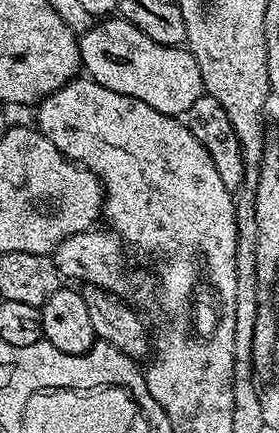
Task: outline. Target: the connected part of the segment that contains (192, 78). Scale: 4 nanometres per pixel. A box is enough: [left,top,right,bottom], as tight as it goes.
[79,17,205,117]

